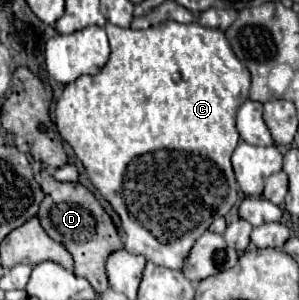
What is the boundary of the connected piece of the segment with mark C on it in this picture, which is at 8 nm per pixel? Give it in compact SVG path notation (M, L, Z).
M166 21L148 29L130 29L130 27L116 27L112 23L106 25L106 33L108 33L108 41L110 41L110 59L108 63L102 67L102 71L94 77L90 75L82 75L76 81L68 83L64 87L62 97L56 103L56 127L60 137L74 149L76 157L82 161L88 179L92 181L92 185L102 193L102 197L112 205L112 209L120 215L122 221L122 231L126 235L124 247L130 253L142 253L148 261L162 265L162 267L170 267L170 269L180 269L182 261L188 257L188 251L192 249L194 241L210 227L210 223L214 221L216 215L228 215L230 209L236 205L238 201L238 183L232 171L232 151L236 149L240 135L236 129L236 113L240 109L240 105L244 103L244 99L248 99L248 89L250 89L250 73L248 69L236 59L226 35L220 29L208 29L202 27L200 23L176 23L176 21Z

